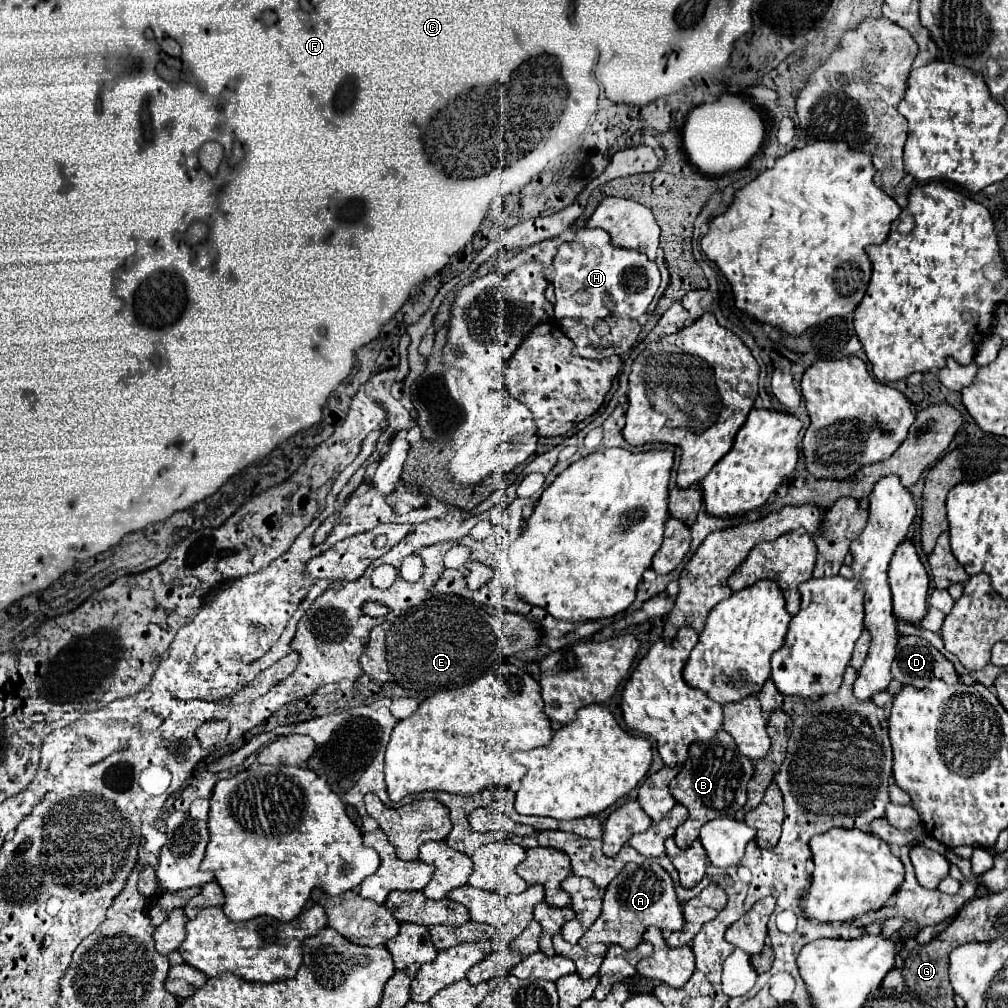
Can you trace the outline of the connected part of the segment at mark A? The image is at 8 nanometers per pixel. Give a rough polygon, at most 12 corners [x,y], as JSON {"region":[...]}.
{"region":[[626,863],[580,937],[630,951],[650,925],[684,927],[658,863]]}

